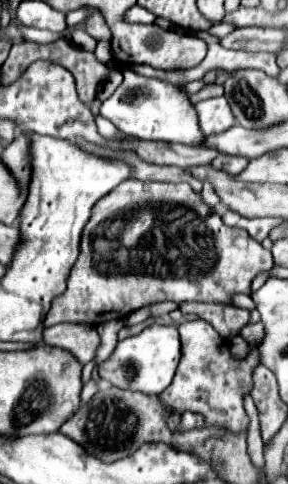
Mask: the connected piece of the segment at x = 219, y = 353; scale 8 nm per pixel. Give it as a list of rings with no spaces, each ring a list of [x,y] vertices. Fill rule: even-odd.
[[[183,321],[179,325],[181,335],[181,361],[177,365],[177,373],[173,383],[161,393],[161,401],[173,407],[173,415],[169,417],[169,429],[177,429],[177,421],[183,411],[195,411],[205,417],[205,425],[225,425],[225,429],[239,433],[247,429],[249,417],[243,409],[243,395],[251,391],[251,369],[259,363],[257,349],[251,347],[247,359],[237,361],[229,355],[229,345],[221,339],[215,329],[205,321]]]

